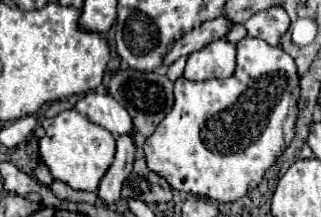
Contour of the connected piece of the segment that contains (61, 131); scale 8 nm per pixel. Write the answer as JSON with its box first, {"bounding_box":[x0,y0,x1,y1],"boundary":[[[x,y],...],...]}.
{"bounding_box":[39,109,115,191],"boundary":[[[75,109],[61,111],[53,119],[43,121],[45,137],[39,141],[39,157],[49,167],[53,179],[59,179],[73,189],[95,191],[101,177],[109,169],[115,155],[115,137],[101,125],[89,121]]]}

